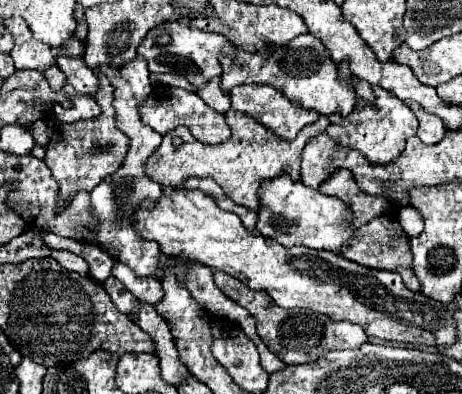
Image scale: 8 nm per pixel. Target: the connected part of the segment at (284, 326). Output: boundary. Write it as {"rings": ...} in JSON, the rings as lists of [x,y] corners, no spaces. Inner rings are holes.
{"rings":[[[215,271],[215,285],[219,285],[219,289],[229,299],[233,299],[239,305],[243,305],[245,309],[249,309],[249,313],[257,321],[257,333],[263,339],[263,343],[287,365],[309,363],[329,351],[355,349],[369,341],[369,337],[365,335],[365,331],[359,325],[353,325],[347,321],[335,323],[335,321],[329,321],[329,317],[321,317],[321,313],[317,315],[309,309],[281,309],[279,305],[273,303],[273,299],[267,293],[251,291],[247,285],[239,283],[235,277],[231,277],[223,271]]]}

